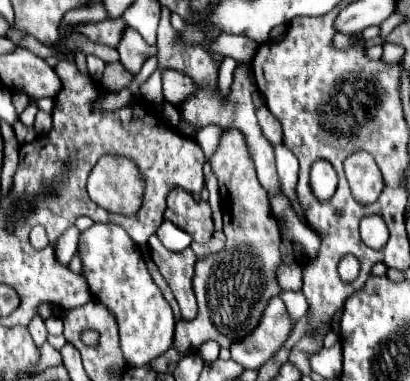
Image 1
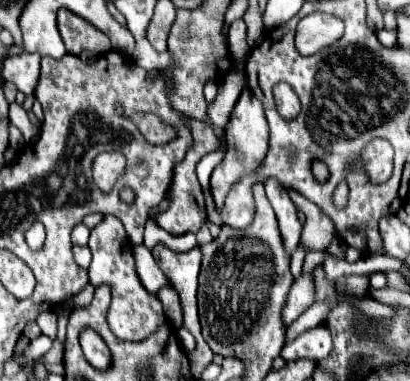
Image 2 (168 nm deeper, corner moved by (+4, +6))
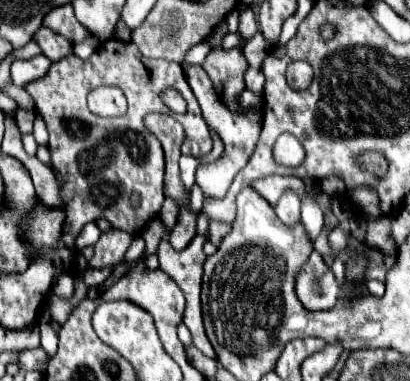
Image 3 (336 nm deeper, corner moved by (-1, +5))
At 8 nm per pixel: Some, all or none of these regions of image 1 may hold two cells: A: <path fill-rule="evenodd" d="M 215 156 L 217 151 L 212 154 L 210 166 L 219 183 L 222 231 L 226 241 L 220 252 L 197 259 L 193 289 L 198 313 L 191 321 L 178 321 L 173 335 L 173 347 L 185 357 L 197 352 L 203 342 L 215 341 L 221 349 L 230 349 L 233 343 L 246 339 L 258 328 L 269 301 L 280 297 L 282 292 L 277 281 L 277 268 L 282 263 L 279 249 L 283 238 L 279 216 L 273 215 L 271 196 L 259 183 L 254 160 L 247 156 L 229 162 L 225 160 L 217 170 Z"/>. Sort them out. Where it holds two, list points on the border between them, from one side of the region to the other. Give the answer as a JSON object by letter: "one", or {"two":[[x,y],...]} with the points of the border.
{"A":"one"}

